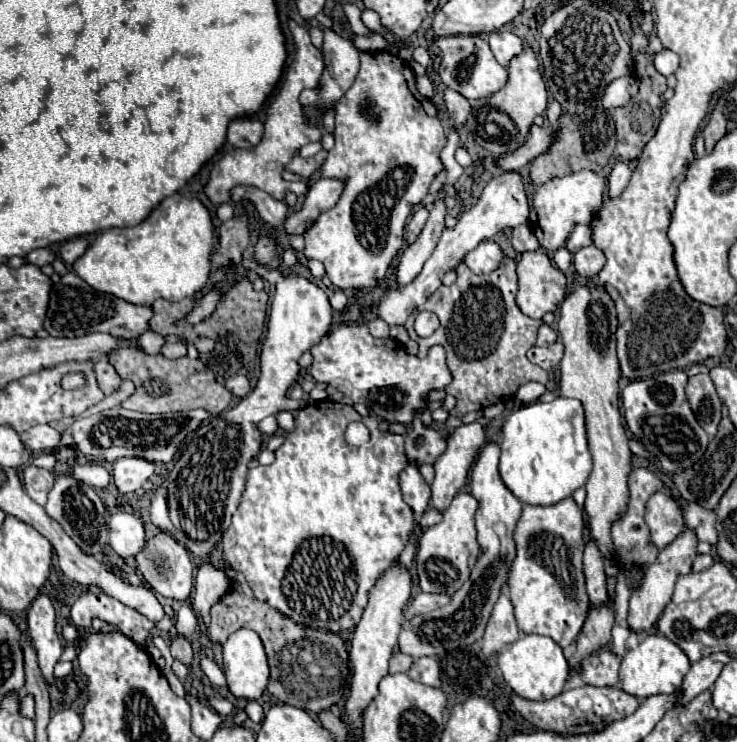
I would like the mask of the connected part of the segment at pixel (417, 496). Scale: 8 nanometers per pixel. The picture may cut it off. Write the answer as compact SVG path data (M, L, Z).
M408 464L400 472L400 490L404 496L404 502L414 510L416 516L424 514L430 504L430 486L424 482L418 466Z

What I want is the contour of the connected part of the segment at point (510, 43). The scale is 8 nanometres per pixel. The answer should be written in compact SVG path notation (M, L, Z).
M508 30L492 32L492 34L488 36L488 44L490 44L490 48L492 48L492 54L496 56L496 60L498 60L502 66L508 66L508 62L510 62L516 54L520 54L520 52L524 50L522 40L520 40L516 34L508 32Z

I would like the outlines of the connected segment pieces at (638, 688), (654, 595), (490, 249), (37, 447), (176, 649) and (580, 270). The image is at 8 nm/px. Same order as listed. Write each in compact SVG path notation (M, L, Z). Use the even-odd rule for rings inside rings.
M650 634L646 636L636 648L628 650L620 664L620 684L622 690L636 696L638 700L644 700L654 694L672 694L680 688L684 676L690 670L688 656L666 636L662 634Z
M684 528L684 532L674 540L670 542L664 550L660 550L658 558L654 560L654 564L650 564L646 570L644 570L644 580L642 580L642 586L640 590L632 590L632 596L630 596L630 612L628 612L628 626L634 630L634 632L648 632L658 616L662 614L664 606L670 602L672 598L672 592L674 592L674 584L678 580L678 576L682 574L688 574L692 570L692 562L694 558L698 556L696 552L696 544L698 544L698 538L694 534L692 528Z
M484 240L464 256L464 264L474 274L490 274L502 264L502 250L494 240Z
M40 424L40 426L32 426L28 432L24 432L20 436L20 440L24 442L26 448L30 448L32 452L42 452L42 450L52 450L60 444L60 432L54 430L48 424Z
M178 637L171 641L170 652L174 659L191 665L193 660L193 648L191 643L184 637Z
M586 246L586 248L580 248L574 254L572 262L574 262L574 268L576 268L578 276L594 278L602 270L606 258L604 258L604 254L596 246Z

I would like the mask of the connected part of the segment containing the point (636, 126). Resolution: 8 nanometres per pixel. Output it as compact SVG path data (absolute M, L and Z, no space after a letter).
M634 32L630 38L630 58L632 58L632 72L638 80L638 94L632 102L614 110L616 120L616 138L618 138L618 154L622 160L630 162L638 158L650 138L656 134L660 124L660 108L662 108L662 94L666 90L666 78L654 68L654 54L648 52L648 38L642 32Z

